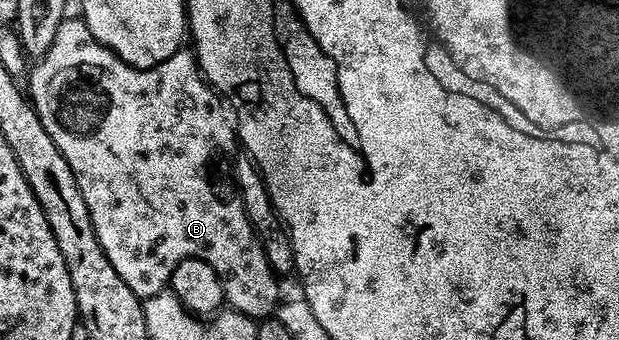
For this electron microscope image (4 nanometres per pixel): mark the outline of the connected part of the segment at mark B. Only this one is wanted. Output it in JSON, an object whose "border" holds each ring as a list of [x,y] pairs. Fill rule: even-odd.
{"border":[[[67,16],[57,28],[57,34],[53,39],[53,44],[49,45],[47,54],[41,55],[34,63],[35,67],[31,70],[31,75],[25,82],[25,90],[31,100],[31,106],[37,112],[45,132],[49,132],[53,144],[65,156],[65,164],[73,172],[73,180],[77,180],[77,188],[81,188],[81,196],[85,196],[85,208],[89,208],[89,220],[93,220],[93,228],[97,232],[97,240],[113,268],[117,268],[117,276],[133,288],[133,292],[140,300],[146,300],[153,297],[154,294],[160,294],[162,290],[170,283],[173,268],[186,258],[203,258],[217,272],[217,276],[223,285],[223,296],[226,305],[238,314],[243,314],[246,318],[262,320],[268,316],[274,315],[281,302],[279,297],[279,282],[274,270],[272,270],[269,260],[259,243],[259,237],[255,235],[255,229],[249,224],[247,213],[243,210],[243,201],[239,195],[239,188],[235,184],[235,175],[233,173],[233,162],[229,157],[234,155],[237,150],[237,130],[234,125],[227,123],[227,118],[223,115],[223,106],[220,95],[209,85],[206,78],[203,77],[199,62],[190,49],[181,48],[173,52],[161,64],[153,68],[138,70],[125,60],[117,57],[113,51],[105,44],[101,44],[89,32],[89,28],[84,24],[82,17]]]}

